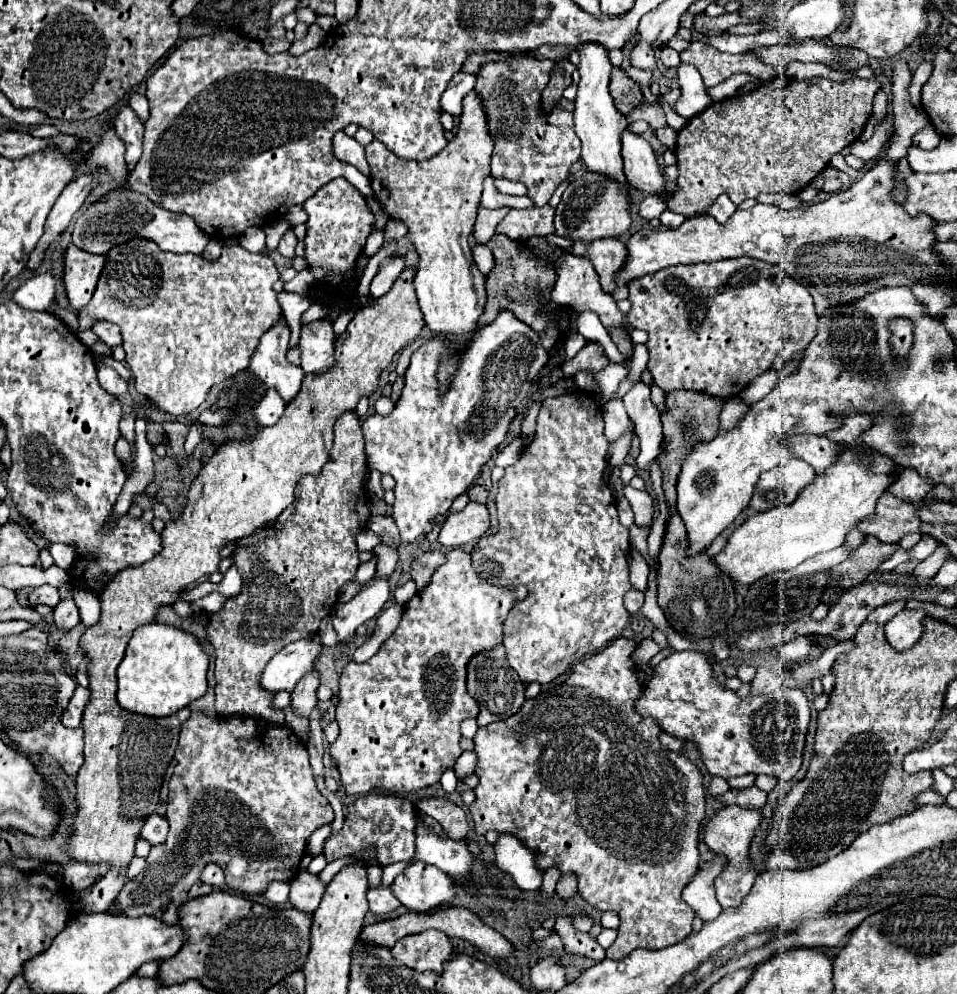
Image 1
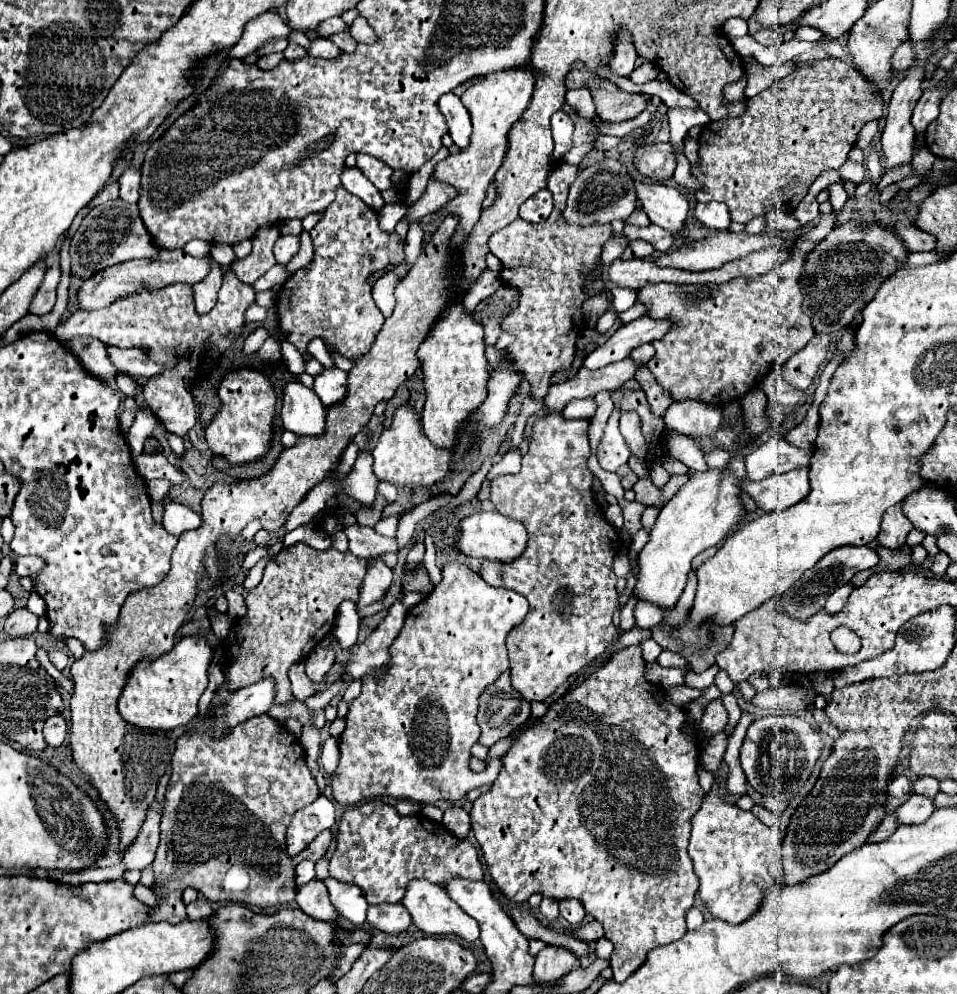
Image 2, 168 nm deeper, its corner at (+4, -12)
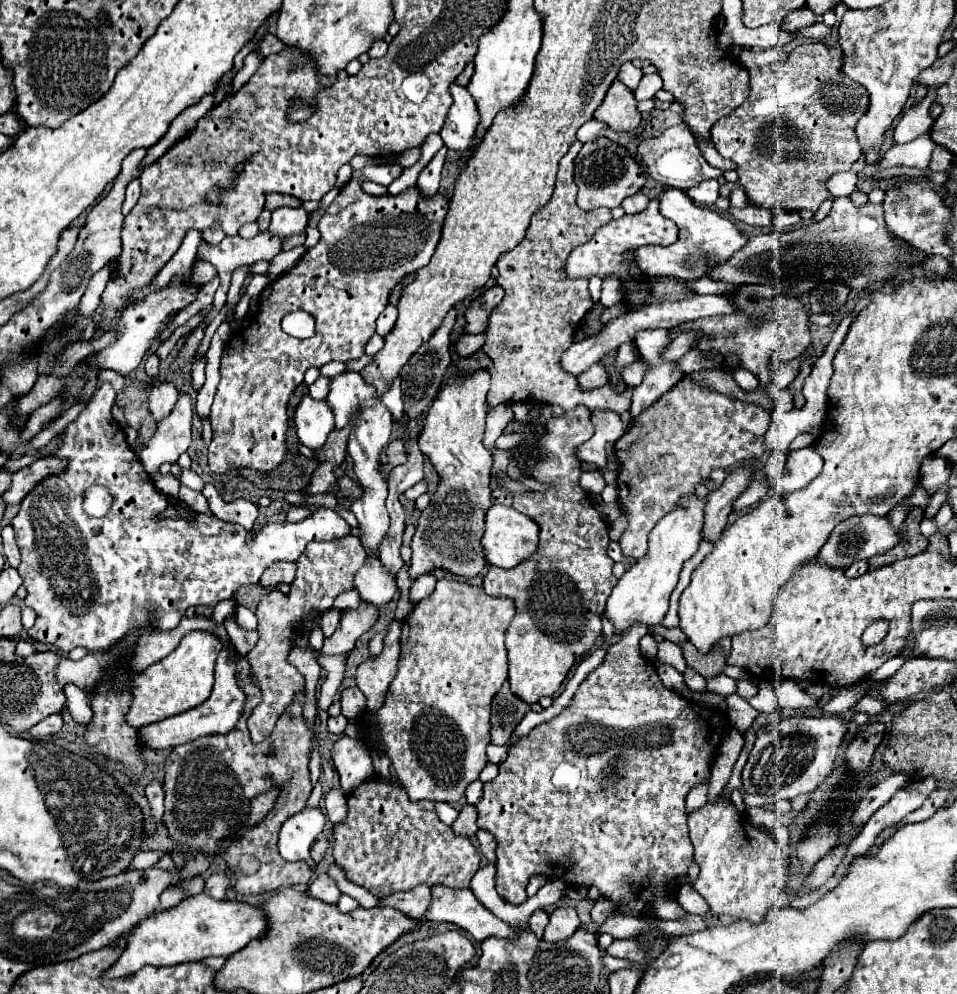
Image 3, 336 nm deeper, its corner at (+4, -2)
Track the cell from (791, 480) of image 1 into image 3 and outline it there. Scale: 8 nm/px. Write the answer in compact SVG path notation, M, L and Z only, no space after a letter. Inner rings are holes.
M812 447L790 451L784 475L780 477L778 485L782 491L796 491L806 487L814 477L818 477L820 471L822 457L816 451L812 451Z

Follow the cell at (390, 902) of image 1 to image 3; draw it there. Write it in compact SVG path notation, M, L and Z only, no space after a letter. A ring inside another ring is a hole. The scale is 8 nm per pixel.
M428 885L414 887L406 893L392 893L378 901L380 901L380 907L392 907L412 919L422 919L430 901L430 887Z

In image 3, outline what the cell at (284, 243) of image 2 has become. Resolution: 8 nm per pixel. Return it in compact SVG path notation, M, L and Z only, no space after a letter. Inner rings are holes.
M282 207L272 213L272 223L268 229L280 239L288 239L292 235L304 233L306 223L308 223L308 213L302 207L296 207L296 209Z

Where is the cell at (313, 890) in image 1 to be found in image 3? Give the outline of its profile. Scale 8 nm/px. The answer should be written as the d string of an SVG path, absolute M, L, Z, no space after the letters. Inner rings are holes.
M320 873L310 885L308 885L308 895L318 899L318 901L324 901L324 903L330 903L334 905L340 897L340 891L336 887L336 883L332 881L332 877L328 877L326 873Z

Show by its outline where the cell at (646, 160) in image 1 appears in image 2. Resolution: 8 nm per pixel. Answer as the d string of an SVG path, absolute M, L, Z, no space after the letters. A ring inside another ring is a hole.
M636 181L636 195L654 225L674 235L684 231L688 199L678 189L652 181Z

